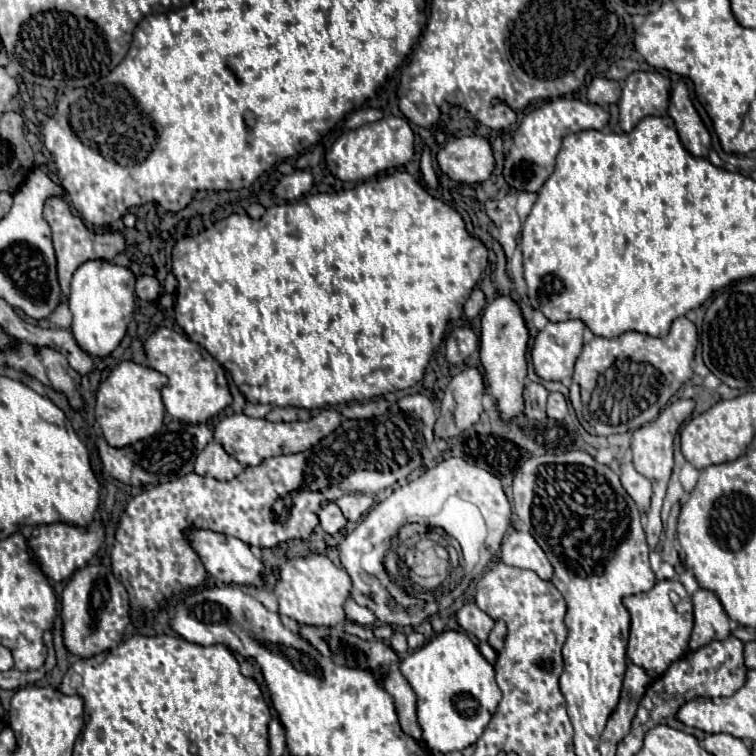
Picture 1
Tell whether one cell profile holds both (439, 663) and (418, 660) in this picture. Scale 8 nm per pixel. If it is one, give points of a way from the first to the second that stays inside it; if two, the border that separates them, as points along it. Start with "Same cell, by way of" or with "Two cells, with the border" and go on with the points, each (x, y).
Same cell, by way of (428, 658)

